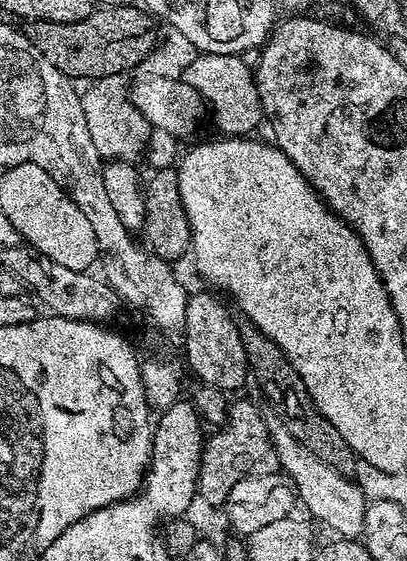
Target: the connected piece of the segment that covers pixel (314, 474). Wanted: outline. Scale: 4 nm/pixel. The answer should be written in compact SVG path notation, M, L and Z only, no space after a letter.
M269 414L264 419L270 440L274 444L275 454L278 455L280 471L293 485L300 507L302 504L310 512L308 515L318 525L320 525L319 523L326 524L331 531L337 532L333 534L338 537L360 537L365 531L365 510L367 507L367 501L360 486L350 477L331 470L331 466L325 465L324 462L319 462L319 458L315 458L315 454L311 454L311 450L303 450L303 446L299 446L299 442L295 442L295 438L291 438L287 426L283 426L283 422L279 422L277 416Z

